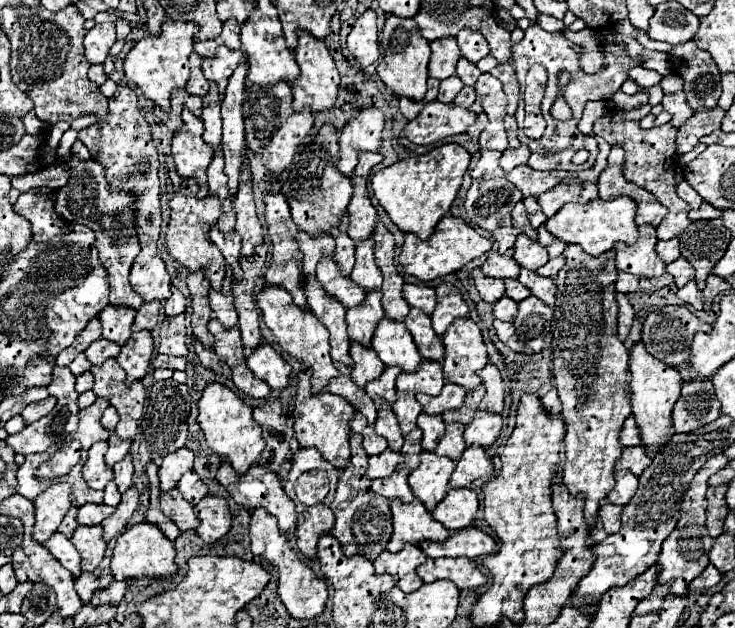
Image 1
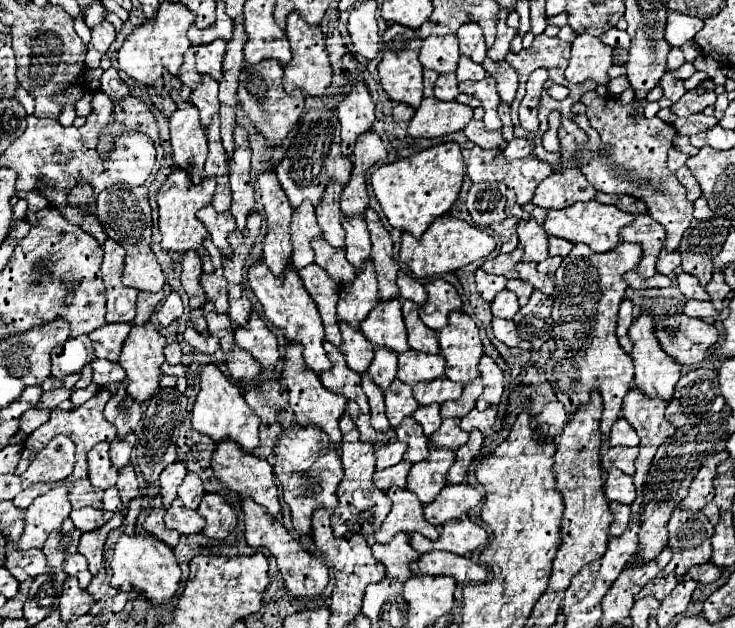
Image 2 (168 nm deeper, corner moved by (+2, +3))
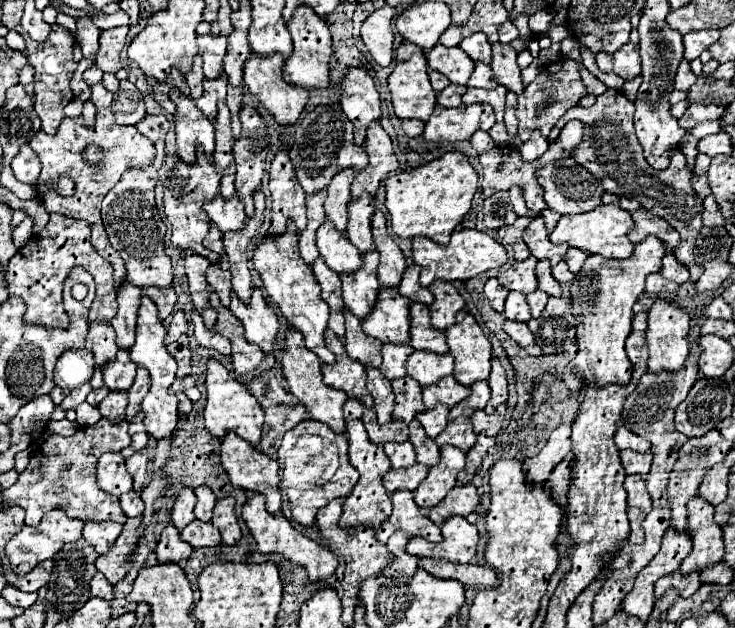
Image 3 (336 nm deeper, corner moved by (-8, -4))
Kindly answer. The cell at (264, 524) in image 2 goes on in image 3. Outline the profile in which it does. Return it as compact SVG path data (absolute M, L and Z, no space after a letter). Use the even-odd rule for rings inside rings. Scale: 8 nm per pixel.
M261 494L249 496L249 500L243 506L243 514L241 516L243 516L245 524L249 526L249 530L251 530L253 538L255 538L261 554L277 552L277 554L285 556L289 562L303 566L305 572L307 572L307 580L309 582L321 582L321 580L327 580L329 576L335 574L335 570L337 570L337 556L331 550L327 550L325 546L321 546L315 540L311 540L311 538L303 536L301 532L297 532L283 514L271 516L265 510L265 498Z

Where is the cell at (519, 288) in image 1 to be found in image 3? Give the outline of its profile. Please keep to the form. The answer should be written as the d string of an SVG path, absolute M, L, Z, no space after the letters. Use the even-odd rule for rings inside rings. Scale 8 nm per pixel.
M535 290L535 292L531 292L531 294L527 294L527 304L529 304L529 308L531 308L531 314L533 314L533 318L539 318L539 314L541 314L541 310L545 308L545 304L547 304L547 294L543 294L541 290Z

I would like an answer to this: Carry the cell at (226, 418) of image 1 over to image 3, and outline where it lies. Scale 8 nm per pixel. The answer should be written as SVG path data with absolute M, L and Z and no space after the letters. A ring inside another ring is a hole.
M209 360L207 364L207 404L205 404L205 426L207 430L217 436L225 438L229 432L235 432L237 436L245 438L253 446L259 446L261 442L261 426L263 426L263 410L259 402L251 396L251 392L245 388L245 384L237 382L225 366L221 366L217 360Z

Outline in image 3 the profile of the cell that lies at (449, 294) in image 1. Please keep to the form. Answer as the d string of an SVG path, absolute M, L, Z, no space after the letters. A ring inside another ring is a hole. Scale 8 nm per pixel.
M435 280L429 290L435 296L435 302L429 306L431 326L437 330L447 330L455 324L455 314L465 308L465 300L457 288L445 280Z

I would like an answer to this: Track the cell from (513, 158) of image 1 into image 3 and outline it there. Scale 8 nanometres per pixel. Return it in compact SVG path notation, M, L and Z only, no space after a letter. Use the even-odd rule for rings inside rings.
M535 130L531 138L521 146L521 158L523 162L533 162L541 158L547 152L547 148L549 148L549 140L539 130Z

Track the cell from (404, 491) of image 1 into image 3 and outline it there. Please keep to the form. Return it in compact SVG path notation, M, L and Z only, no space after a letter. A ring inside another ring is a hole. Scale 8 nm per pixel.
M413 464L411 468L401 468L401 470L389 470L383 476L383 486L389 494L397 490L415 490L421 480L427 476L427 466L423 464Z

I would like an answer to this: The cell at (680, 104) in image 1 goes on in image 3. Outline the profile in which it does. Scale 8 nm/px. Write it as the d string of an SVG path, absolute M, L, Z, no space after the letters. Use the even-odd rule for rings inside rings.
M683 58L681 64L679 64L679 70L677 70L677 76L675 76L675 90L687 92L695 84L695 80L697 80L697 76L691 72L689 60Z

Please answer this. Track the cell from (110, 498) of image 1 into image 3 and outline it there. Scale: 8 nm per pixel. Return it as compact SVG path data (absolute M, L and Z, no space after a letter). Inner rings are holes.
M127 492L119 496L119 500L121 500L121 508L127 518L137 518L143 514L143 500L139 498L137 492Z

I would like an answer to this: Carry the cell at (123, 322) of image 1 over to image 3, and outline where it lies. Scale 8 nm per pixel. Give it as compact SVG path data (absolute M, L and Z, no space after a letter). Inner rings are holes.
M117 350L115 362L107 362L107 366L101 366L105 376L105 386L109 390L127 390L133 384L135 368L129 360L129 350Z

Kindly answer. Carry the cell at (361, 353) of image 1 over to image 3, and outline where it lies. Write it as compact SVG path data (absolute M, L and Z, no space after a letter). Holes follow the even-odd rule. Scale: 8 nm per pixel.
M345 310L345 326L347 326L347 334L345 334L345 348L347 354L355 360L359 360L363 366L381 366L381 344L371 340L363 328L361 328L361 320L351 316L349 310Z

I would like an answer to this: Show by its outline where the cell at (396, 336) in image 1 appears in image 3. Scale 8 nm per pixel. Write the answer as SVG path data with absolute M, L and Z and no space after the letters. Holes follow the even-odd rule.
M383 288L375 310L363 322L363 330L383 344L409 344L409 298L399 296L397 290Z

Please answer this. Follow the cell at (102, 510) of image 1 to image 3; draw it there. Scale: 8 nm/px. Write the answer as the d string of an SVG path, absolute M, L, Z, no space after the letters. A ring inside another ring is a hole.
M85 522L83 538L97 550L97 554L105 554L115 538L121 534L123 524L117 522Z

